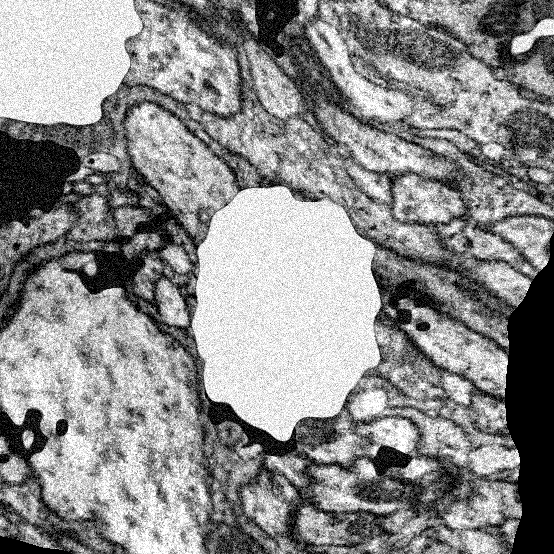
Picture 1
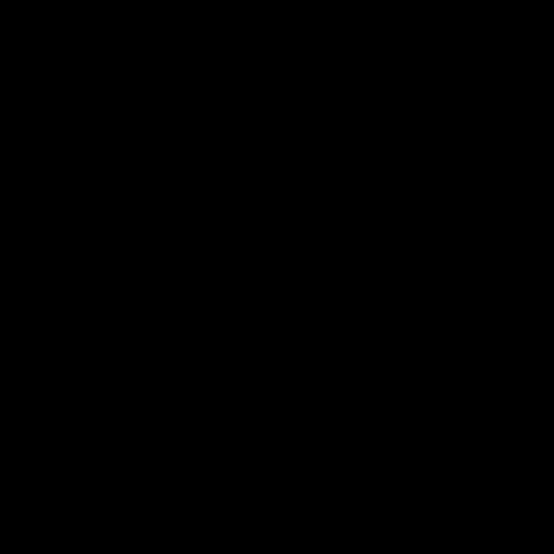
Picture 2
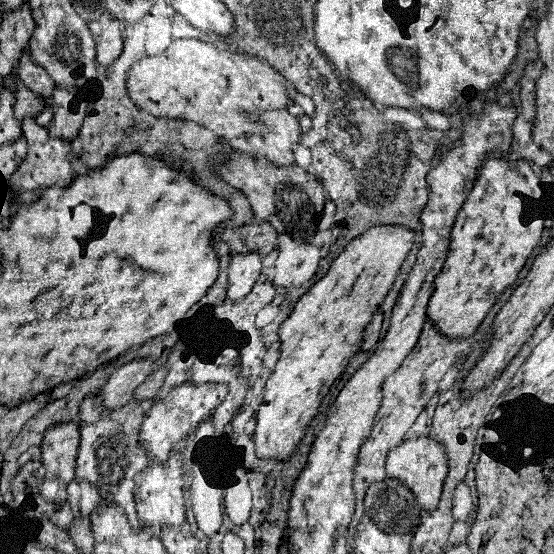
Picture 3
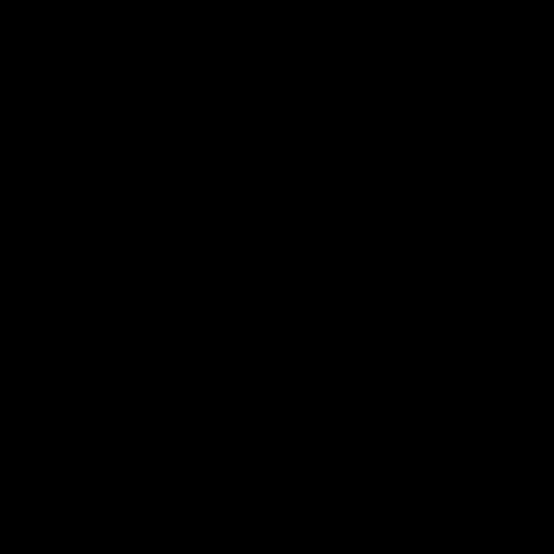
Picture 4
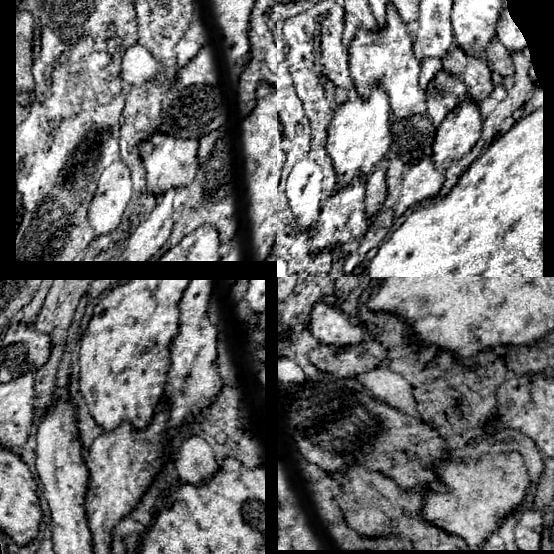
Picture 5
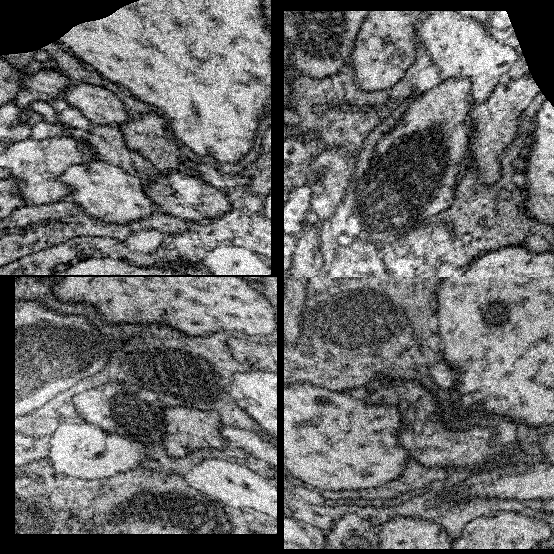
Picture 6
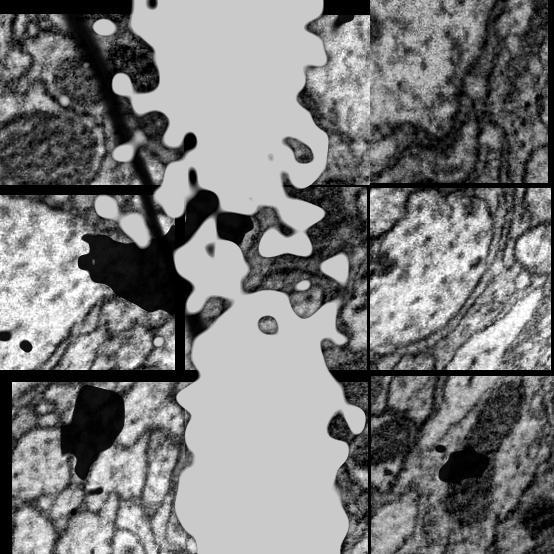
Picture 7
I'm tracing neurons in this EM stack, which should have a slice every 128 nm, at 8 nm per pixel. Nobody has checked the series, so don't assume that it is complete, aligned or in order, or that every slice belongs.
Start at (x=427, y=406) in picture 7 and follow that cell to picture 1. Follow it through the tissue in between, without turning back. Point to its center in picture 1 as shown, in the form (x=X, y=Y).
(x=416, y=198)

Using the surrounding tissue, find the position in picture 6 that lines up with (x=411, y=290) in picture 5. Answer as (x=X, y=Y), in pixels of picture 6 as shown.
(x=240, y=133)

